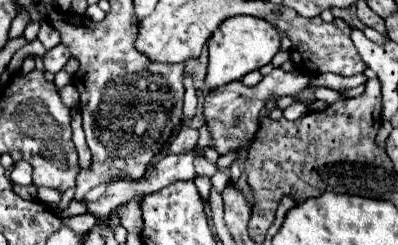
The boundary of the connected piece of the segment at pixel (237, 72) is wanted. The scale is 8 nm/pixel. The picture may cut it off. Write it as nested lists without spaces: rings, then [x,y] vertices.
[[[235,16],[235,18],[227,18],[211,34],[207,48],[209,48],[209,66],[207,66],[207,76],[205,76],[205,88],[215,90],[229,82],[241,80],[245,74],[269,64],[279,50],[279,34],[269,22],[261,18]]]

